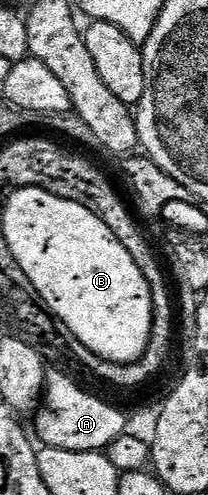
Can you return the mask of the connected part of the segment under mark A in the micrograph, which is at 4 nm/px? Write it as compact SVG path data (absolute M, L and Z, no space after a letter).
M50 369L45 376L45 388L43 391L44 405L49 405L49 410L38 409L35 414L37 418L37 434L41 437L40 445L42 447L63 448L71 452L98 452L104 451L121 434L125 433L125 423L127 419L126 412L116 410L109 402L104 402L101 398L96 398L93 394L88 394L81 386L76 386L67 375L61 370Z

